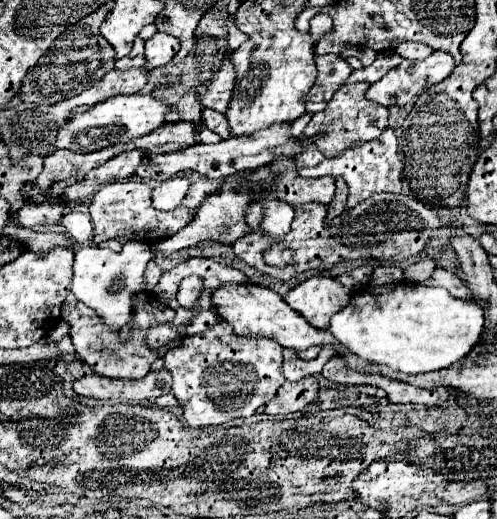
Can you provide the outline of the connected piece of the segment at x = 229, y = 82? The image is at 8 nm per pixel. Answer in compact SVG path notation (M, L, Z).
M225 54L223 62L221 62L219 70L213 74L213 78L209 78L207 82L201 84L205 88L205 92L197 96L199 104L203 108L213 108L213 110L225 114L231 92L233 92L233 84L235 84L235 70L231 64L231 56Z

